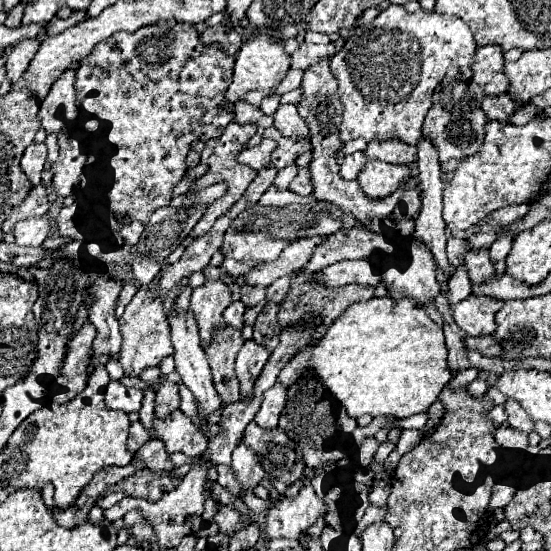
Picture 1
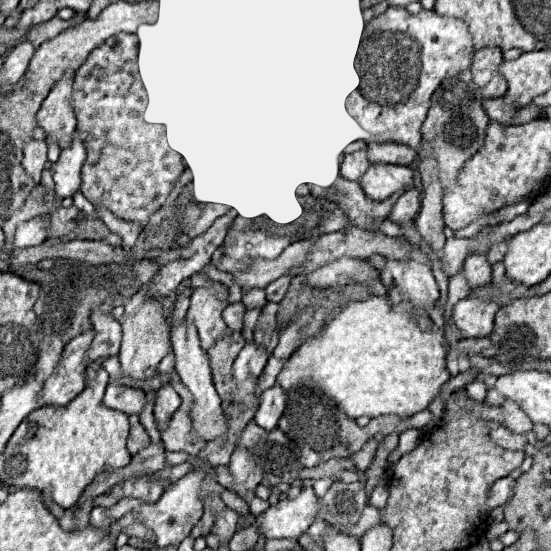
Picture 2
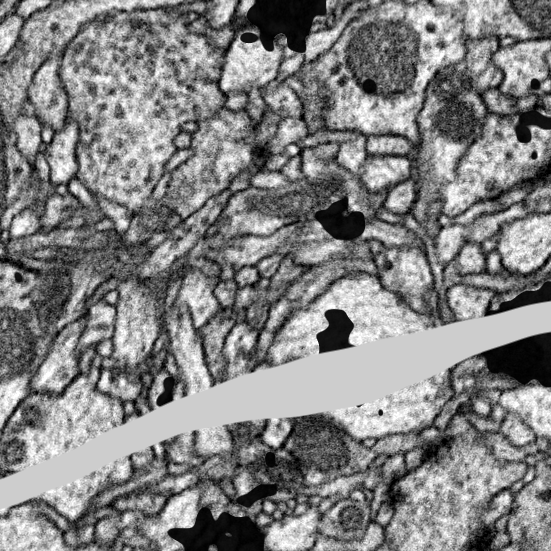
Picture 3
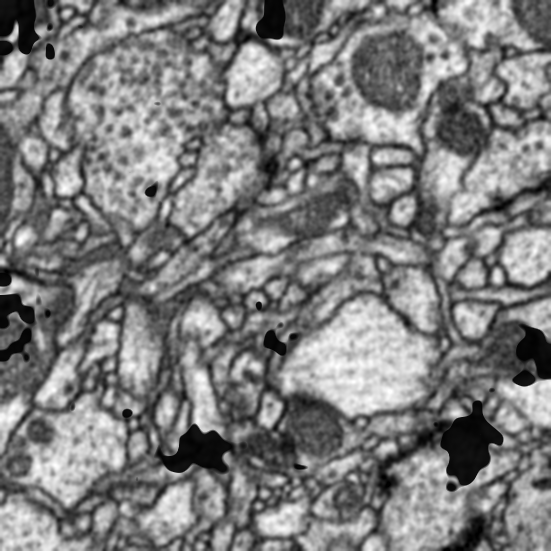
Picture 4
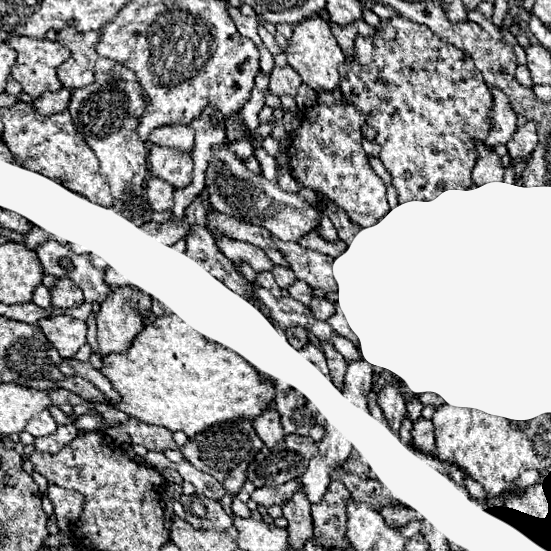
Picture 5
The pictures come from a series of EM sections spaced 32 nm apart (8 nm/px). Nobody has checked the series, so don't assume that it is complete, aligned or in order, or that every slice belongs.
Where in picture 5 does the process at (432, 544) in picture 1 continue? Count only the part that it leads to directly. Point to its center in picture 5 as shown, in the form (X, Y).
(124, 514)

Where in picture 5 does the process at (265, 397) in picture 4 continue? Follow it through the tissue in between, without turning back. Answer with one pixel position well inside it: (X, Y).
(268, 426)

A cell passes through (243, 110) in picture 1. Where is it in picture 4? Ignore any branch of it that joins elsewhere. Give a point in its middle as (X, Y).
(236, 117)

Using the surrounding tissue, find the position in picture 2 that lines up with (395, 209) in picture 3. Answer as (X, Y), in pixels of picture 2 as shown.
(399, 221)

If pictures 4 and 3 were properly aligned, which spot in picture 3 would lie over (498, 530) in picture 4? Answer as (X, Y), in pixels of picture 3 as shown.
(502, 541)

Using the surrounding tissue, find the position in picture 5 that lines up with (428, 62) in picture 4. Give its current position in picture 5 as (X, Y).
(138, 39)

